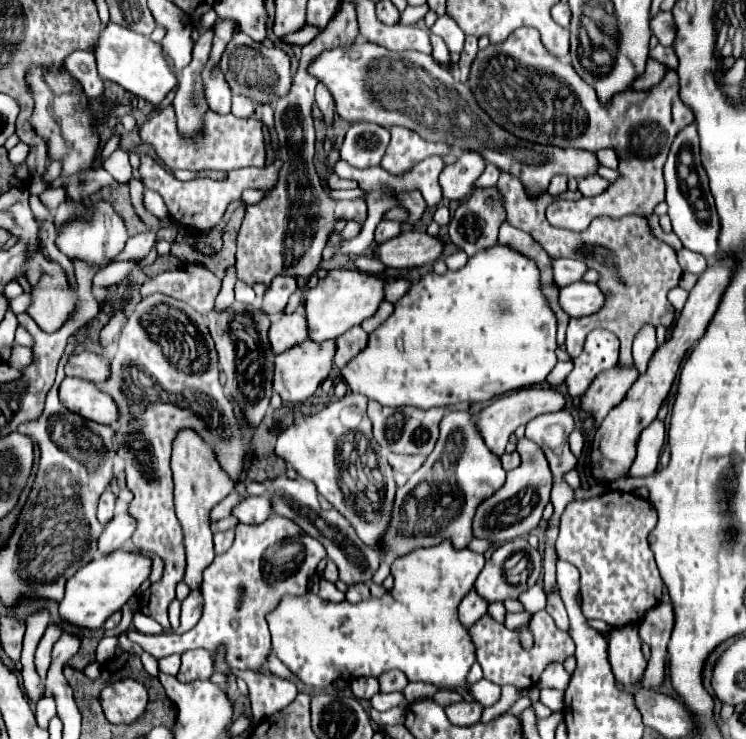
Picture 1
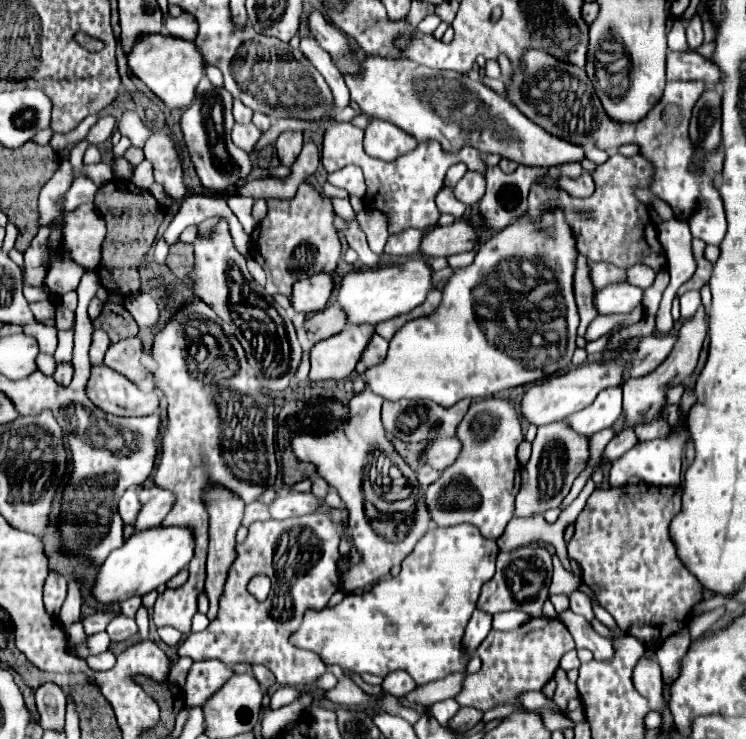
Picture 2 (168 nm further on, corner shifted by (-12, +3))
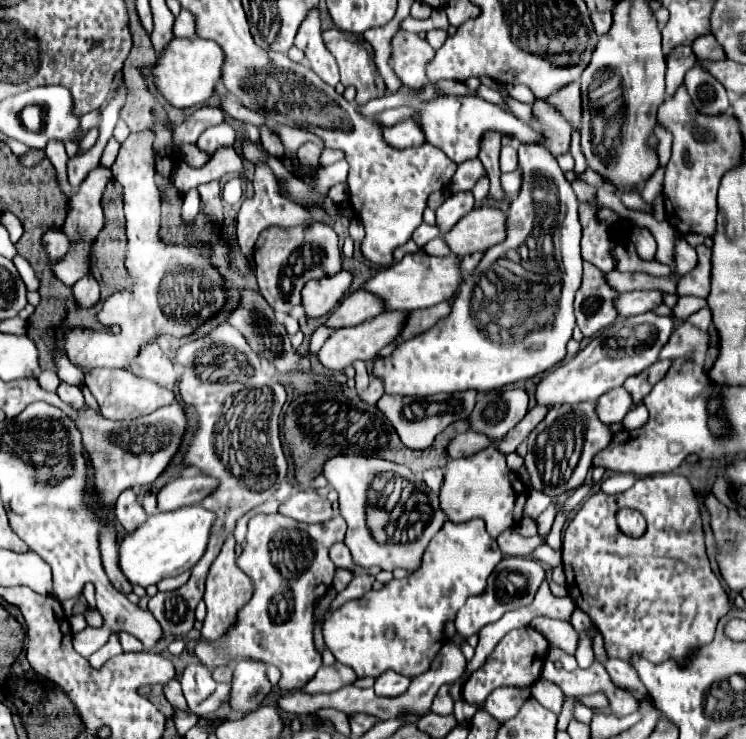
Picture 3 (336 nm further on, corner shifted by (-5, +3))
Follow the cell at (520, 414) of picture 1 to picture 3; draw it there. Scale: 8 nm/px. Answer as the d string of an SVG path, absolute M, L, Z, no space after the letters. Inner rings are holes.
M645 312L631 318L617 318L611 326L599 332L599 338L593 338L585 350L573 356L569 362L563 362L559 368L551 370L537 386L537 404L579 404L595 402L601 394L611 388L619 388L629 376L639 374L659 360L659 352L665 342L671 338L675 322L667 316L655 312Z

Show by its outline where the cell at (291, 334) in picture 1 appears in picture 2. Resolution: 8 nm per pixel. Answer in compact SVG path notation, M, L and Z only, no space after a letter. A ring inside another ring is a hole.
M330 304L326 310L312 314L304 322L304 330L306 330L312 344L338 334L344 326L346 326L346 316L336 304Z

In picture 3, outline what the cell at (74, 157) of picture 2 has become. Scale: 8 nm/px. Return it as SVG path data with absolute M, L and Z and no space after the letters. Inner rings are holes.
M93 110L93 112L85 114L85 116L81 118L81 128L83 128L83 134L87 134L87 130L89 130L89 128L99 126L99 122L101 122L101 110Z

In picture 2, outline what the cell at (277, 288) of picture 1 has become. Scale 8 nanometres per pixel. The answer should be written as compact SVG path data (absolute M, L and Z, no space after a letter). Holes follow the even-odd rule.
M316 274L304 280L298 280L292 288L290 304L296 312L314 314L326 306L326 300L332 292L332 276L330 274Z

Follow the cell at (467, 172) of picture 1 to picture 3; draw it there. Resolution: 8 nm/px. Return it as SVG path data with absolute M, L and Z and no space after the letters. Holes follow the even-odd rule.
M457 192L451 194L439 208L437 208L437 230L443 236L447 230L451 230L465 214L473 210L473 194L471 192Z

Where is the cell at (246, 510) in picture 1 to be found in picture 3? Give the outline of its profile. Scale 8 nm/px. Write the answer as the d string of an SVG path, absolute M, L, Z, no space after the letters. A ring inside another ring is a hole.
M313 490L293 494L287 502L281 504L279 512L305 524L323 524L335 516L331 502Z

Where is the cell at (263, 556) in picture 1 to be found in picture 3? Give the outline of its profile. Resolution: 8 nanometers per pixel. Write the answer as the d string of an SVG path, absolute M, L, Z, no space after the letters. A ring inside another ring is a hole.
M257 514L249 520L249 532L243 546L243 554L237 560L237 566L251 578L253 582L253 598L239 610L237 624L217 642L199 640L195 654L207 668L225 666L239 658L253 658L265 664L273 664L281 670L281 690L295 692L301 690L321 668L321 654L315 650L313 640L313 606L315 602L329 592L333 586L335 564L329 560L329 548L335 542L345 538L345 520L341 516L325 522L325 524L303 524L293 518L275 514Z

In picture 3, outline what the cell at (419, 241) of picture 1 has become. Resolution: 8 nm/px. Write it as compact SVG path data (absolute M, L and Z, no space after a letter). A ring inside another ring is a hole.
M489 206L475 208L453 226L453 232L447 232L443 238L457 256L485 252L493 244L505 240L505 212Z

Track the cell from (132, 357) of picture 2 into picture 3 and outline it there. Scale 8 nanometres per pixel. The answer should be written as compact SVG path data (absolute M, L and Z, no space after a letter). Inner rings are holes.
M157 344L145 346L139 356L133 360L131 368L133 374L141 378L149 378L161 386L169 386L177 382L177 370L171 358L167 358Z

